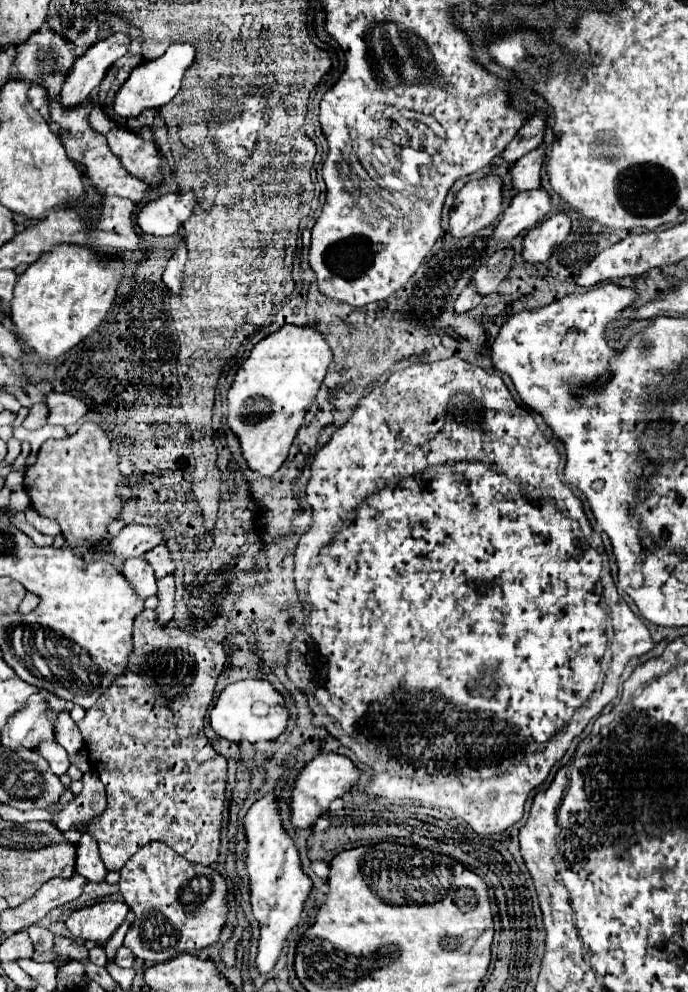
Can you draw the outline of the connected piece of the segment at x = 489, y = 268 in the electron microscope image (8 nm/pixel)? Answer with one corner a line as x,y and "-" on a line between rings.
513,248
497,250
471,278
477,284
479,294
491,294
509,276
513,268

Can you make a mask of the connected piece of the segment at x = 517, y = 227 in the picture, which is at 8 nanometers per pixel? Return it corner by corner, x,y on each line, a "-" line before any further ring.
545,188
517,194
511,200
509,208
505,210
501,222
497,224
493,238
511,240
521,232
535,228
549,210
551,210
551,196

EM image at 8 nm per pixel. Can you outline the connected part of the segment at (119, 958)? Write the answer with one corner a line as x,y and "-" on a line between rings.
121,946
121,948
117,950
115,962
117,962
121,968
129,968
129,966
133,966
133,962
135,962
135,956
131,954
131,950
127,950
125,946

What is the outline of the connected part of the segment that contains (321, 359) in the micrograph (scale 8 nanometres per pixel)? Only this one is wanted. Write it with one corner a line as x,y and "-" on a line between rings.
285,324
283,328
269,334
265,340
261,340
251,350
249,358
237,370
235,382
227,396
227,402
229,402
227,404
227,420
229,420
231,430
239,436
243,458
247,460
247,466
251,470
257,470
261,476
273,476
283,466
283,462
287,460
289,448
295,440
295,434
299,432
299,428
307,416
307,408
317,398
317,392
319,392
331,364
333,364
333,350
329,348
325,336
309,324
305,324
305,326

